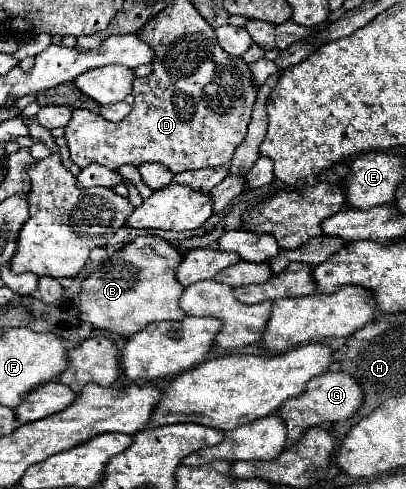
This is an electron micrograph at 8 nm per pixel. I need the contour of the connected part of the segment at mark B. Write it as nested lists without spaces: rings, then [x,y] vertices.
[[[136,236],[124,248],[106,258],[84,282],[80,292],[80,318],[94,328],[132,336],[152,322],[184,320],[180,296],[184,286],[176,280],[182,252],[158,236]]]

